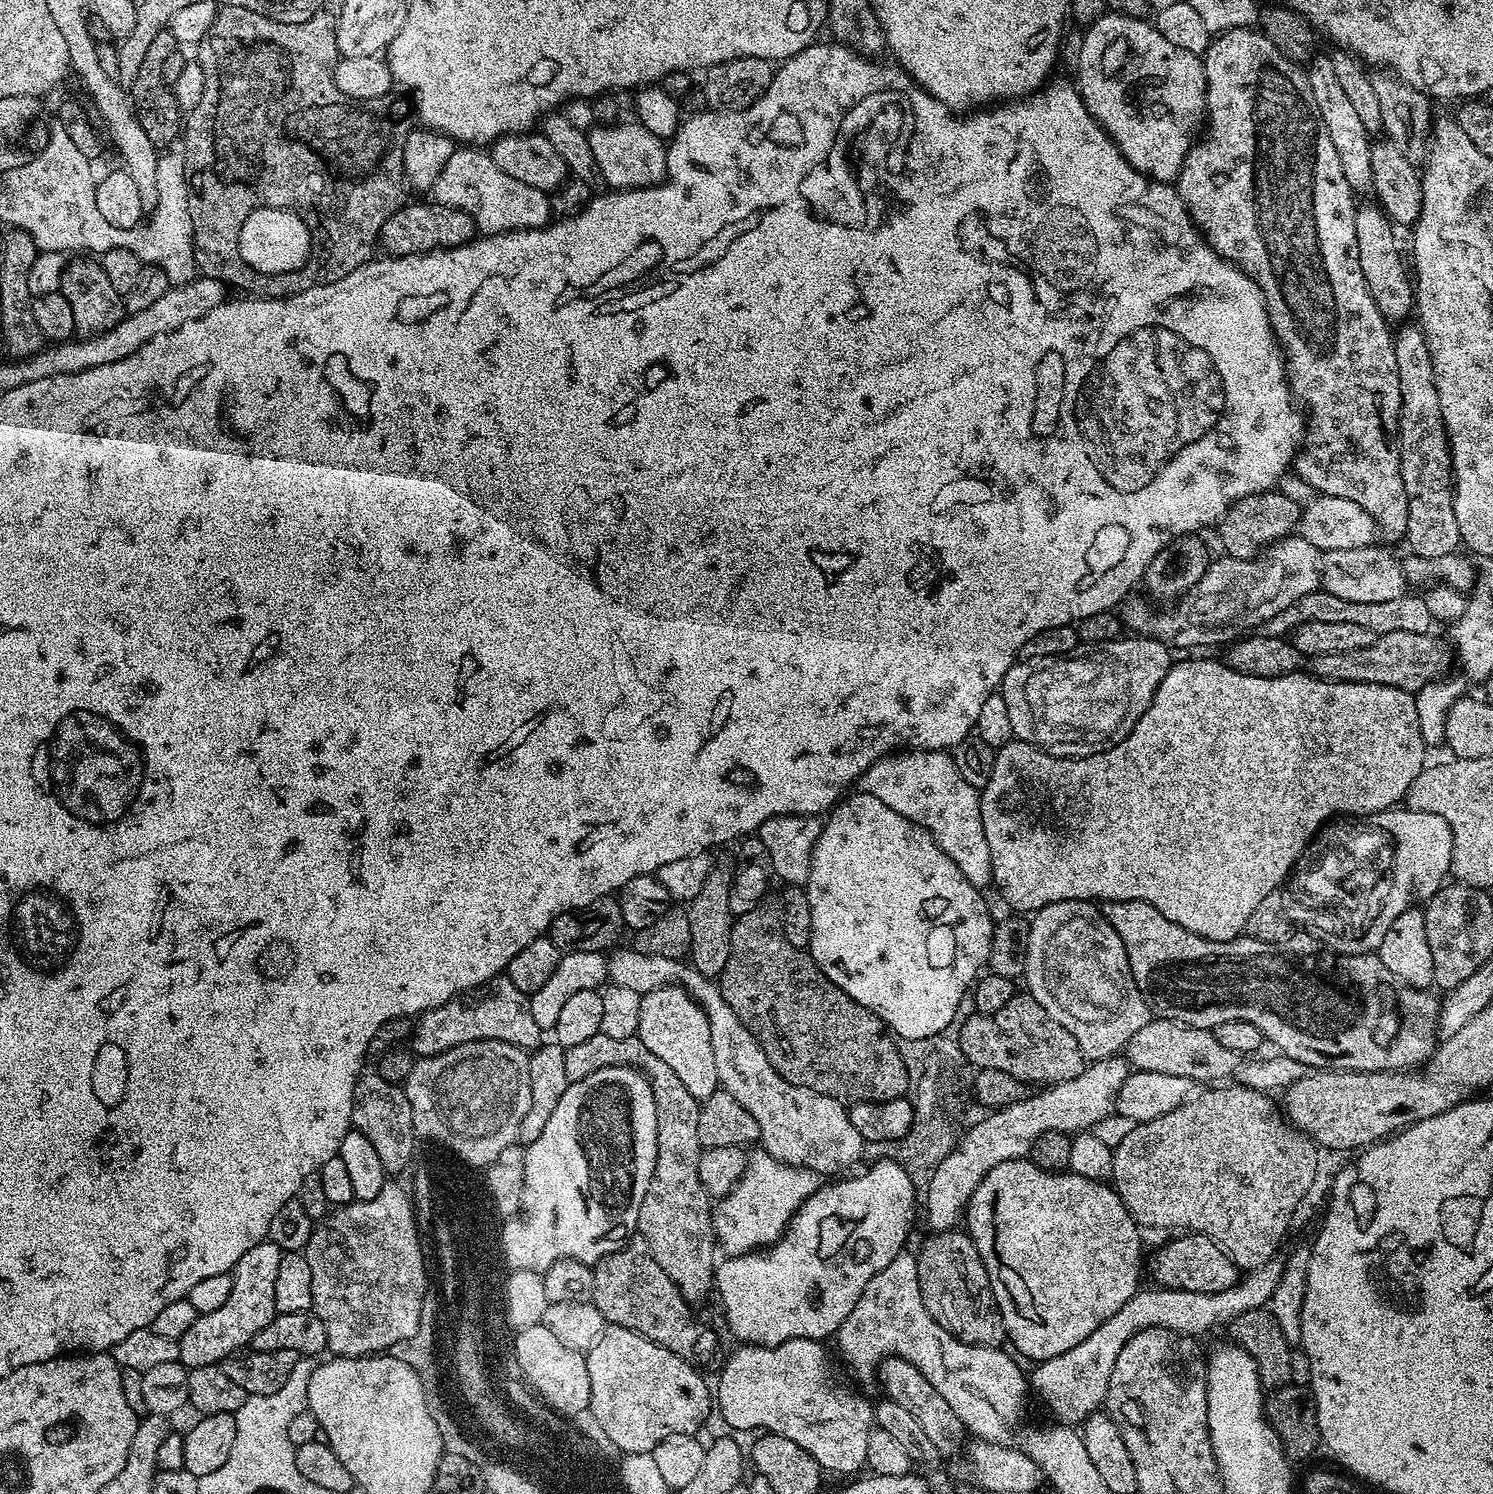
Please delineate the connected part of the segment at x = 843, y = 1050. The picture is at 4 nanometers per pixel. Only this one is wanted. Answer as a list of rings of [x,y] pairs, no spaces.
[[[765,902],[754,910],[746,910],[746,914],[732,921],[730,958],[726,958],[726,966],[718,977],[720,993],[722,998],[726,998],[730,1010],[734,1010],[742,1026],[754,1034],[774,1070],[794,1086],[826,1094],[826,1098],[834,1098],[845,1106],[907,1097],[910,1083],[906,1065],[895,1039],[878,1014],[854,1002],[846,990],[834,986],[805,949],[795,948],[786,940],[781,909],[776,906],[771,908],[770,904]]]

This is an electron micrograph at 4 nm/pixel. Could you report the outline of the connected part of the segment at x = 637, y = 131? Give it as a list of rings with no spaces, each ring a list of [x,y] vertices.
[[[617,122],[607,126],[596,126],[587,133],[590,154],[600,171],[600,179],[609,189],[649,188],[661,184],[668,175],[665,141],[650,134],[638,122]]]

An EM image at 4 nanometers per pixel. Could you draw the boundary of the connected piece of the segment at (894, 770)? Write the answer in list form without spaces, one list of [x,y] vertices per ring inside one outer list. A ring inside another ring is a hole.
[[[901,750],[891,756],[883,756],[860,775],[858,788],[859,791],[874,794],[874,798],[886,802],[890,810],[898,810],[902,818],[910,818],[910,822],[925,828],[934,838],[936,845],[952,859],[958,870],[962,870],[962,874],[966,874],[966,878],[975,888],[984,890],[992,884],[990,846],[986,846],[986,834],[982,830],[980,792],[974,786],[970,786],[970,782],[966,782],[962,774],[958,774],[958,766],[954,766],[952,757],[947,751]]]

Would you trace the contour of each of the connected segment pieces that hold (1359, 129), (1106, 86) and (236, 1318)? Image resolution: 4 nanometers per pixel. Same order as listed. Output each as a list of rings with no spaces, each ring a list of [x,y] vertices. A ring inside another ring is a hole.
[[[1317,54],[1306,65],[1310,90],[1314,90],[1314,103],[1318,105],[1318,114],[1324,119],[1326,130],[1330,134],[1330,142],[1334,142],[1334,150],[1338,150],[1338,162],[1342,162],[1342,174],[1346,174],[1346,182],[1357,193],[1368,192],[1372,187],[1372,170],[1370,168],[1370,150],[1373,141],[1358,119],[1358,114],[1348,100],[1346,93],[1334,71],[1331,55]]]
[[[1105,11],[1103,16],[1083,29],[1083,34],[1074,83],[1084,99],[1086,110],[1090,110],[1093,118],[1104,127],[1104,133],[1118,146],[1134,170],[1151,180],[1175,181],[1206,120],[1208,86],[1203,59],[1190,50],[1181,50],[1179,46],[1166,42],[1166,38],[1158,34],[1155,23],[1147,19],[1135,20],[1117,12]]]
[[[263,1240],[254,1250],[246,1250],[238,1258],[236,1267],[231,1273],[233,1285],[230,1298],[213,1313],[197,1315],[194,1326],[182,1334],[179,1361],[191,1370],[198,1366],[219,1364],[230,1354],[247,1349],[252,1343],[254,1334],[269,1325],[276,1317],[274,1306],[274,1285],[278,1275],[278,1262],[281,1258],[280,1247],[271,1240]]]

